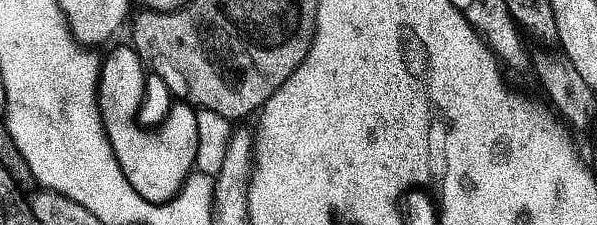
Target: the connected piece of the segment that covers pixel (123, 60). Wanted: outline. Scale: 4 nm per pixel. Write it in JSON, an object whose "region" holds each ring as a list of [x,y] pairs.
{"region":[[[132,46],[115,50],[100,70],[99,108],[119,166],[130,185],[147,202],[164,205],[179,194],[194,172],[199,137],[197,111],[186,103],[177,103],[163,125],[145,128],[140,117],[148,82],[146,64]]]}

